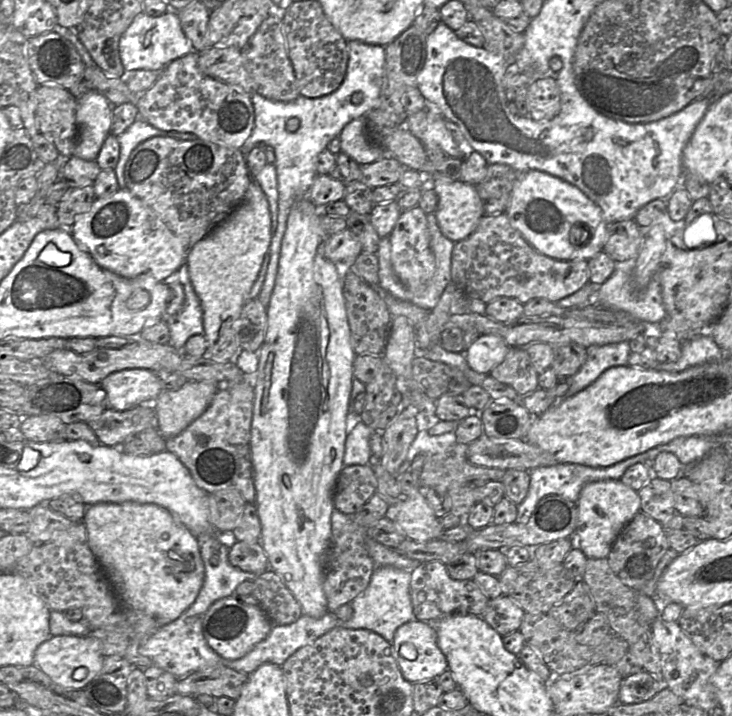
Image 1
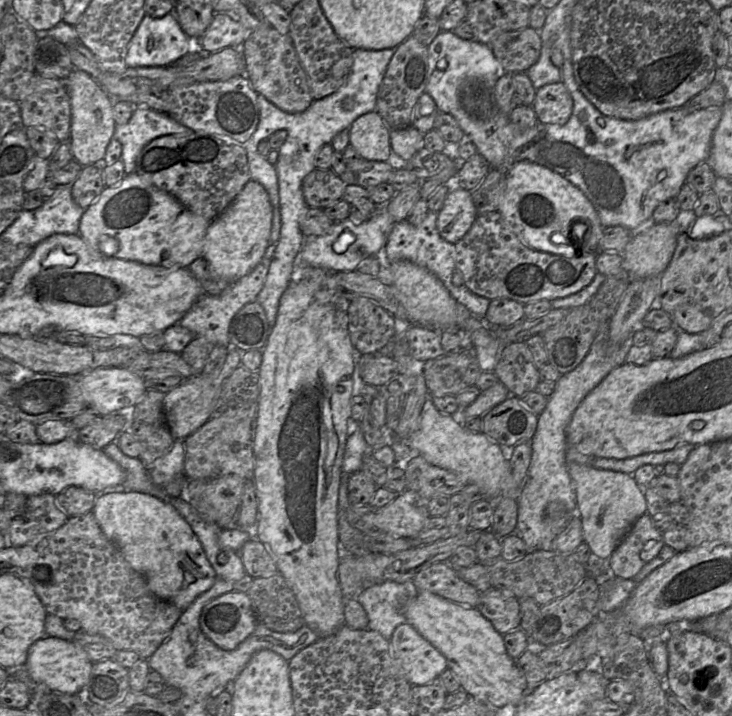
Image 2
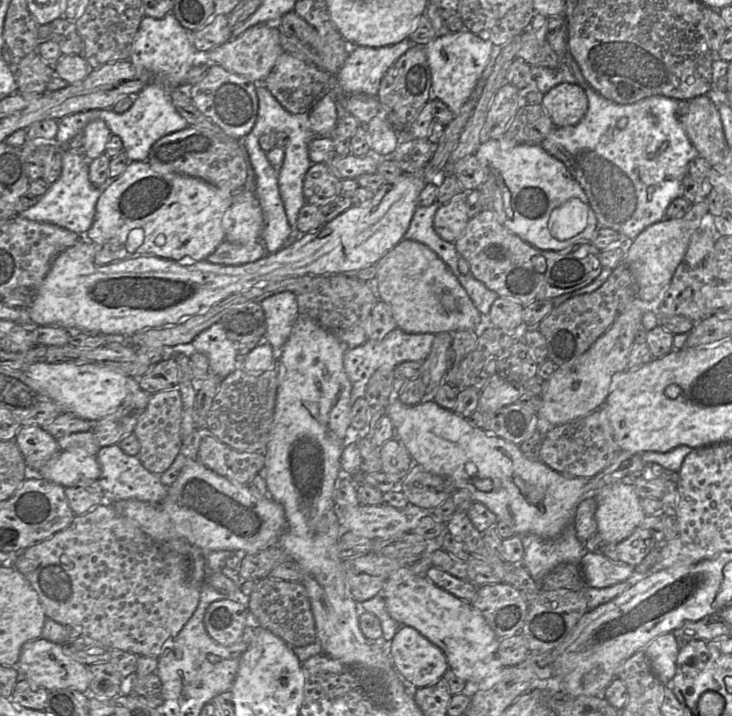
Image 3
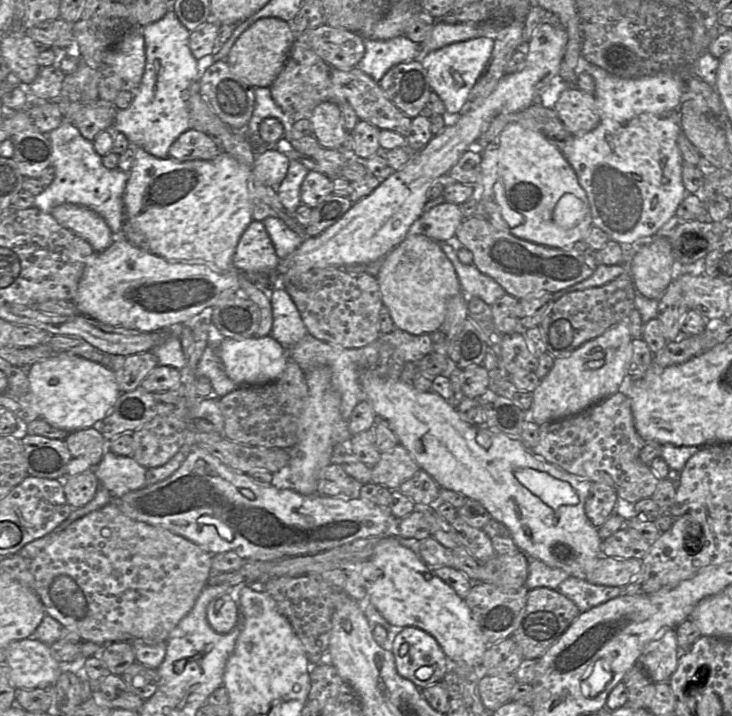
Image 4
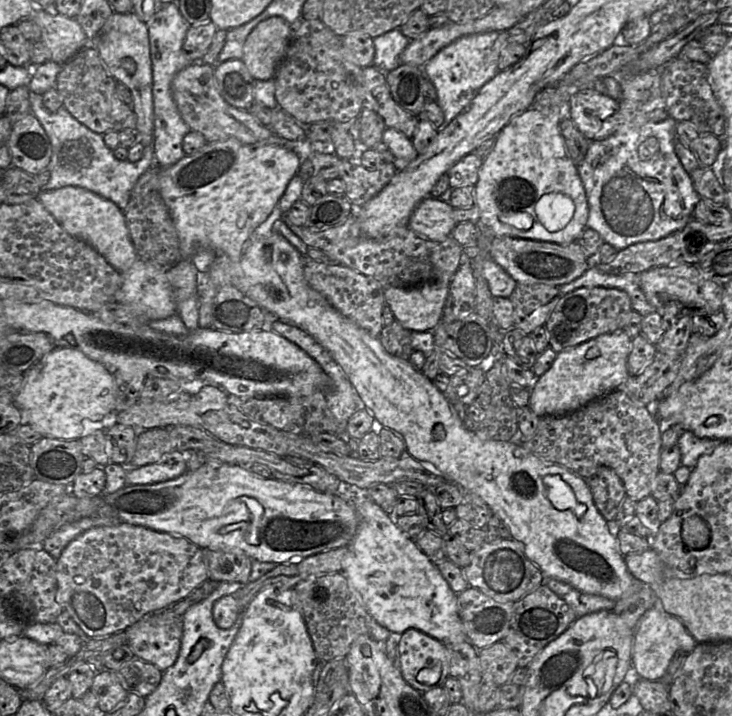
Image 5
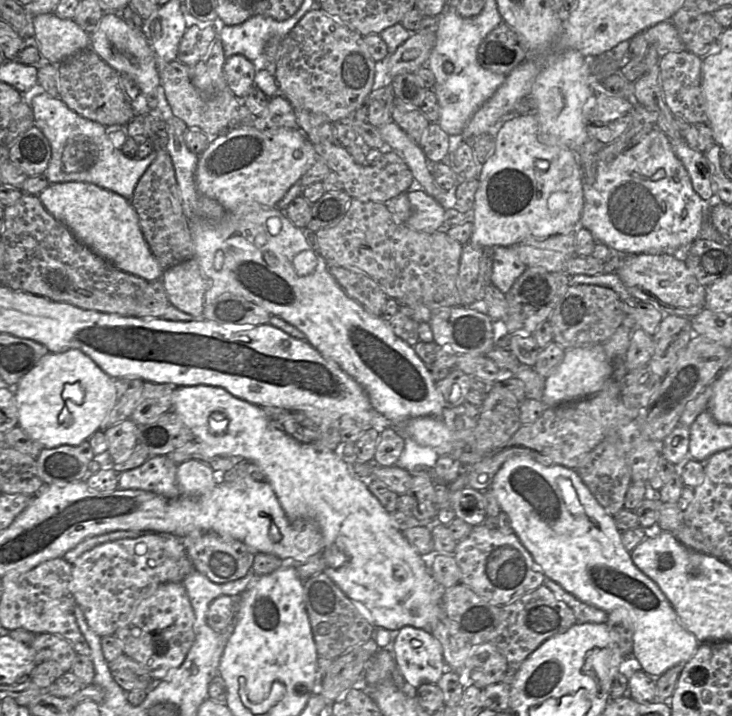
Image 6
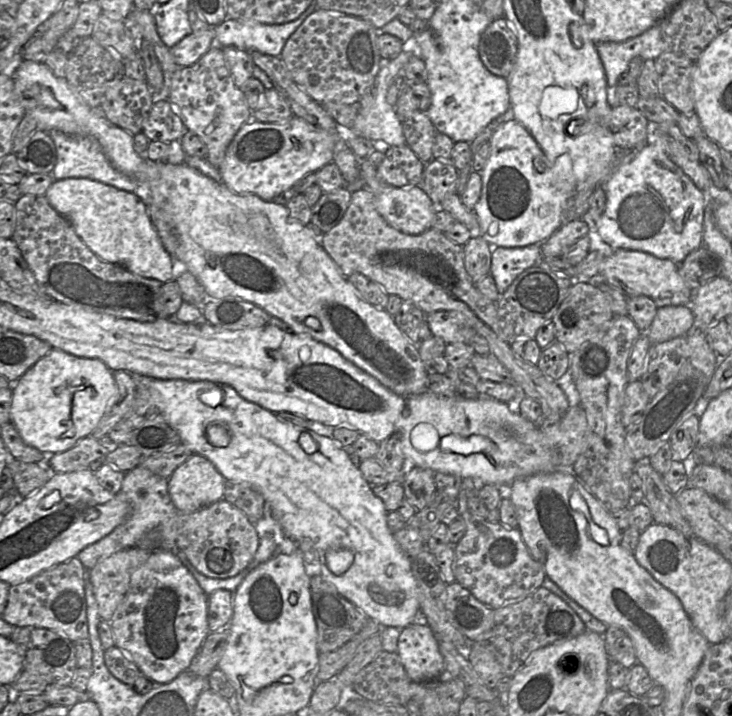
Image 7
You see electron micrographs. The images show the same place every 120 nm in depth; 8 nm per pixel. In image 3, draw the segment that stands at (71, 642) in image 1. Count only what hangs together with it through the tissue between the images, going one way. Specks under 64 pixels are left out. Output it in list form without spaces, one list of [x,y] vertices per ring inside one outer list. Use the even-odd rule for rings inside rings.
[[[39,637],[26,642],[21,649],[19,660],[12,666],[19,672],[19,679],[25,679],[34,687],[48,691],[75,689],[88,694],[91,674],[88,666],[79,662],[64,651],[60,644]]]

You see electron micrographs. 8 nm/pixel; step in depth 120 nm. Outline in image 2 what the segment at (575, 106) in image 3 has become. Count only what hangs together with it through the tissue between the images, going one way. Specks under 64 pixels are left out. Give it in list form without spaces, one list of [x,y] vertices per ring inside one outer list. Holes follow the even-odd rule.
[[[563,82],[550,83],[536,90],[532,107],[540,122],[563,125],[571,117],[573,99]]]

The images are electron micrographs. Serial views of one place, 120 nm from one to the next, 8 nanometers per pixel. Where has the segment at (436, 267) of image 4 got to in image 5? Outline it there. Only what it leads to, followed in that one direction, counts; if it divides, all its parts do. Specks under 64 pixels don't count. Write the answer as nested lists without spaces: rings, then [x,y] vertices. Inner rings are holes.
[[[426,282],[409,288],[384,289],[385,304],[406,329],[433,332],[441,322],[450,283]]]

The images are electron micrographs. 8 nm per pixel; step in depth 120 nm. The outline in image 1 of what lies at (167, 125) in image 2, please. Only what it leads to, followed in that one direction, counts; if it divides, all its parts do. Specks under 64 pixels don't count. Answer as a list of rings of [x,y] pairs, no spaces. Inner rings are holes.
[[[138,117],[135,122],[117,138],[120,144],[120,156],[114,171],[116,178],[121,185],[125,185],[124,168],[130,157],[130,154],[139,144],[149,140],[149,136],[152,137],[152,135],[155,134],[174,136],[175,139],[182,141],[199,139],[193,133],[182,133],[157,129],[145,120]]]

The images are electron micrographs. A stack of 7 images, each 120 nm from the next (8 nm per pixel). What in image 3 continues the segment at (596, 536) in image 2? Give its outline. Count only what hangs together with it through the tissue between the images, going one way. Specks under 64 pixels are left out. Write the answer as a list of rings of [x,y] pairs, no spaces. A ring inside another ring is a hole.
[[[627,480],[604,486],[595,497],[597,533],[606,543],[617,544],[626,539],[646,516],[641,498]]]

